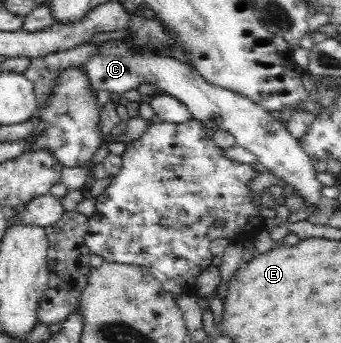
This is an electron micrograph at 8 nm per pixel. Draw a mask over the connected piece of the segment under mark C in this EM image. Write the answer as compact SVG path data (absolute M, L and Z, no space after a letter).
M120 41L101 43L99 51L88 59L84 71L88 75L88 83L94 95L100 91L124 95L142 82L153 82L162 94L173 96L186 105L193 120L204 124L205 128L230 132L235 142L256 156L260 164L264 164L278 178L282 178L285 184L295 188L293 194L299 194L305 200L305 206L316 208L317 204L321 207L324 201L320 194L322 185L316 180L317 172L312 168L312 161L298 139L288 132L287 126L280 119L276 120L272 113L268 113L263 106L252 102L246 96L229 88L210 84L198 71L174 57L136 51Z

